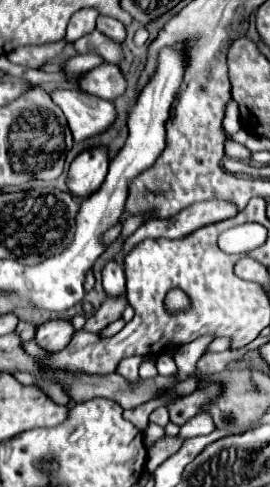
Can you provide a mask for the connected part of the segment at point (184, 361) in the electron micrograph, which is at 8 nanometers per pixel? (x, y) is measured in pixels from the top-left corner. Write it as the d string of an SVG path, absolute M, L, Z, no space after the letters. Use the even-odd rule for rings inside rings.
M202 337L202 339L196 339L188 345L182 345L182 349L176 351L174 361L178 365L178 379L180 381L188 379L196 371L196 361L202 357L202 353L210 341L212 341L212 337L206 337L206 339Z

